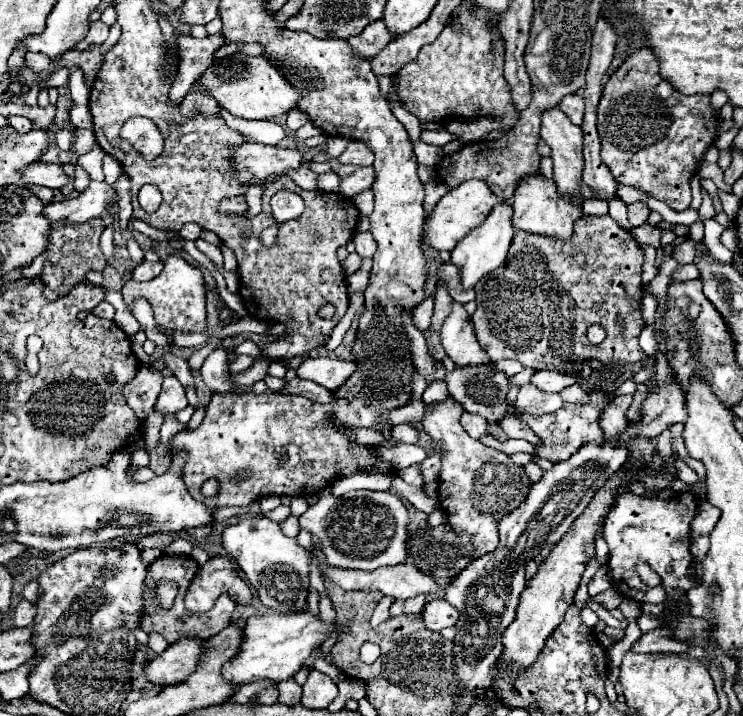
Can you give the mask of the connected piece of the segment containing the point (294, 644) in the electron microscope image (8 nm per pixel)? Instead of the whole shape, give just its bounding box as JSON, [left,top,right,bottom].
[222,610,330,686]

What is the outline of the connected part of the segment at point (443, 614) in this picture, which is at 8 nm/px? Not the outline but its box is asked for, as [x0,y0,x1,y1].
[422,598,458,632]

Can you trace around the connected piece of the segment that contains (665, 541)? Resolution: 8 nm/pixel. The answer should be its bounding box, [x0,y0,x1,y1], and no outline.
[606,492,700,604]

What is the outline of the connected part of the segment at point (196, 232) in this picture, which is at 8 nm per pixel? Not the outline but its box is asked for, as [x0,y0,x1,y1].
[179,223,202,241]

